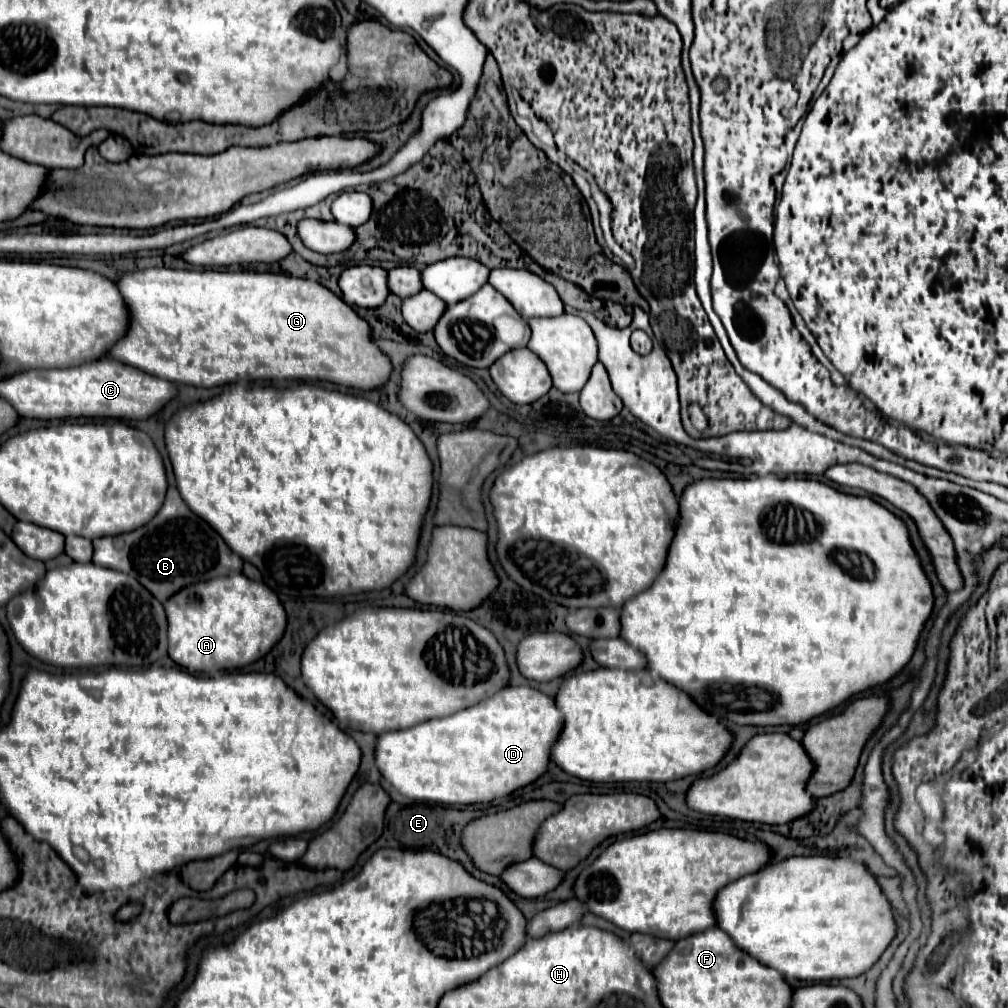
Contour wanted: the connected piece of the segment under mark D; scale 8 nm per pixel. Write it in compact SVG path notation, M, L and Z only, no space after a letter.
M504 687L500 693L448 717L436 717L408 729L380 733L374 745L374 759L382 777L408 799L446 805L484 803L536 781L546 771L550 761L548 751L558 739L560 727L562 713L554 707L552 697L532 687Z

